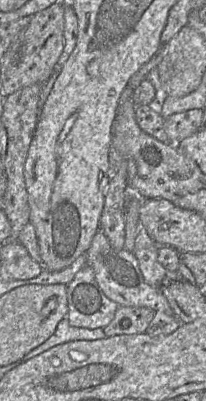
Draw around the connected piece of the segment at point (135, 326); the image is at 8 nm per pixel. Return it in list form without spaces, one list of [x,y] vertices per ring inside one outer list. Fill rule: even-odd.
[[[118,306],[113,320],[103,328],[106,337],[146,332],[155,311],[147,307]]]

